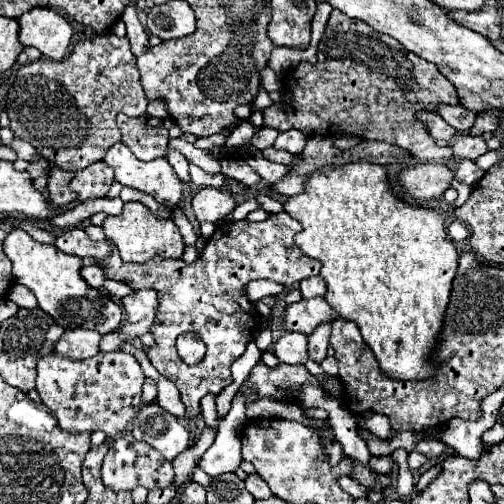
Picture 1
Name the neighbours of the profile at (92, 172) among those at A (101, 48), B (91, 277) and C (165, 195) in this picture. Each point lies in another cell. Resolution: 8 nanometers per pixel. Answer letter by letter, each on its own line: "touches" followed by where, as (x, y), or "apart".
A: touches (88, 165)
B: apart
C: touches (111, 167)

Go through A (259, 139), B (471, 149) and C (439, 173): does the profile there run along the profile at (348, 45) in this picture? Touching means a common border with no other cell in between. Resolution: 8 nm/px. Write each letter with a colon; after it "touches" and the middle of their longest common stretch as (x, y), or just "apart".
A: touches (271, 127)
B: touches (453, 152)
C: touches (428, 161)

